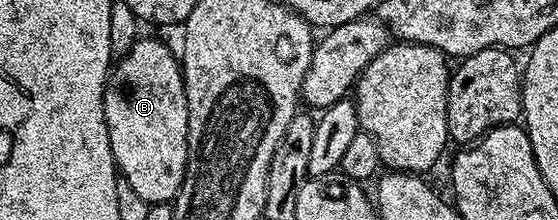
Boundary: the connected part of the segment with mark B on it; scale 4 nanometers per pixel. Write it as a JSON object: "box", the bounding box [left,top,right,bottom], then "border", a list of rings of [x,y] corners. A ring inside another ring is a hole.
{"box":[104,37,188,203],"border":[[[139,37],[132,45],[132,49],[128,49],[128,53],[117,60],[106,85],[104,117],[108,125],[108,137],[110,138],[114,166],[117,167],[119,176],[126,179],[128,185],[132,185],[132,189],[136,189],[137,195],[144,197],[146,203],[170,203],[177,196],[179,189],[182,188],[182,182],[186,176],[186,162],[188,161],[188,97],[186,96],[186,83],[182,79],[182,65],[179,56],[175,52],[174,55],[170,52],[168,44],[161,43],[158,39]]]}

